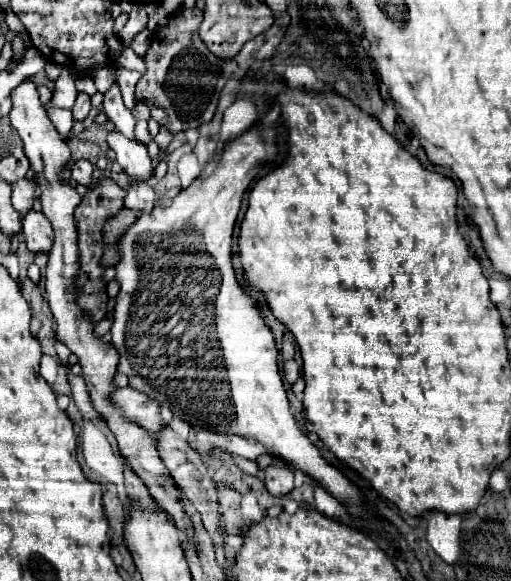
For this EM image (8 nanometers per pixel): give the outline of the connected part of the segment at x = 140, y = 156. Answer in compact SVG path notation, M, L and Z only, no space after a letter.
M111 132L107 136L107 142L109 142L109 148L117 154L117 162L121 164L123 172L129 176L131 184L149 182L155 176L153 162L143 144L129 140L119 132Z

